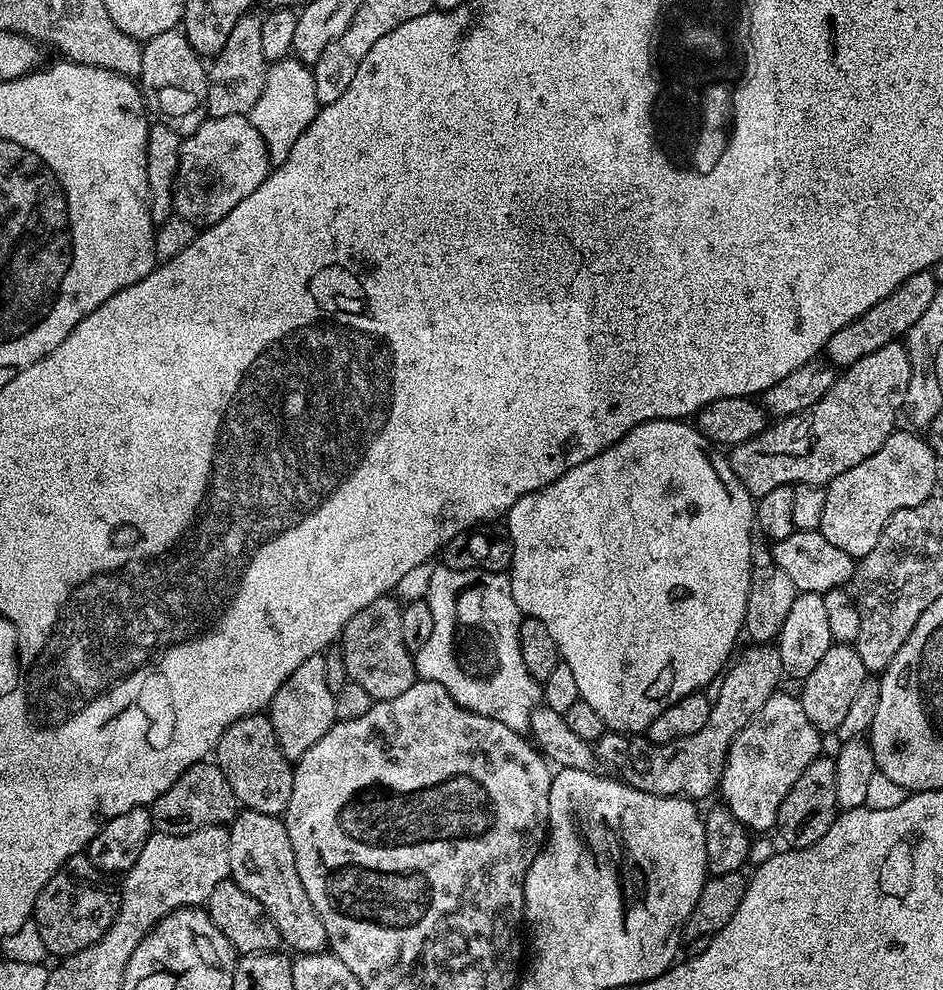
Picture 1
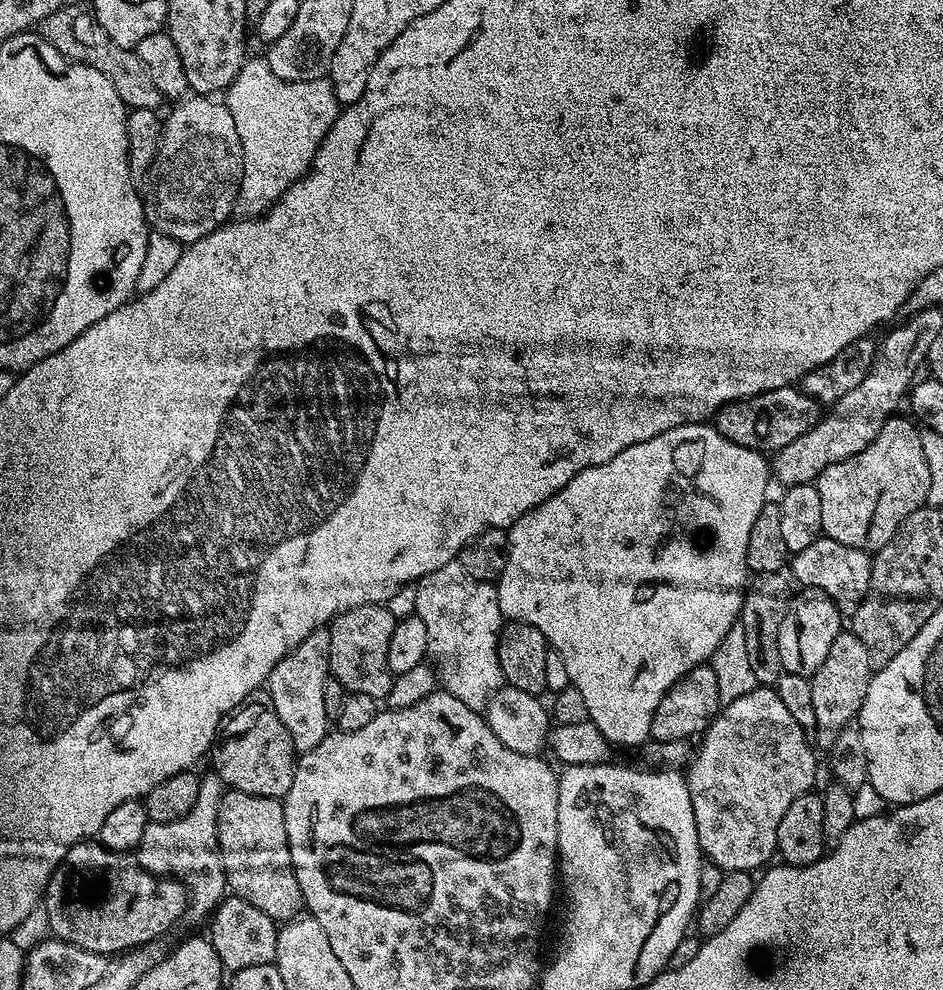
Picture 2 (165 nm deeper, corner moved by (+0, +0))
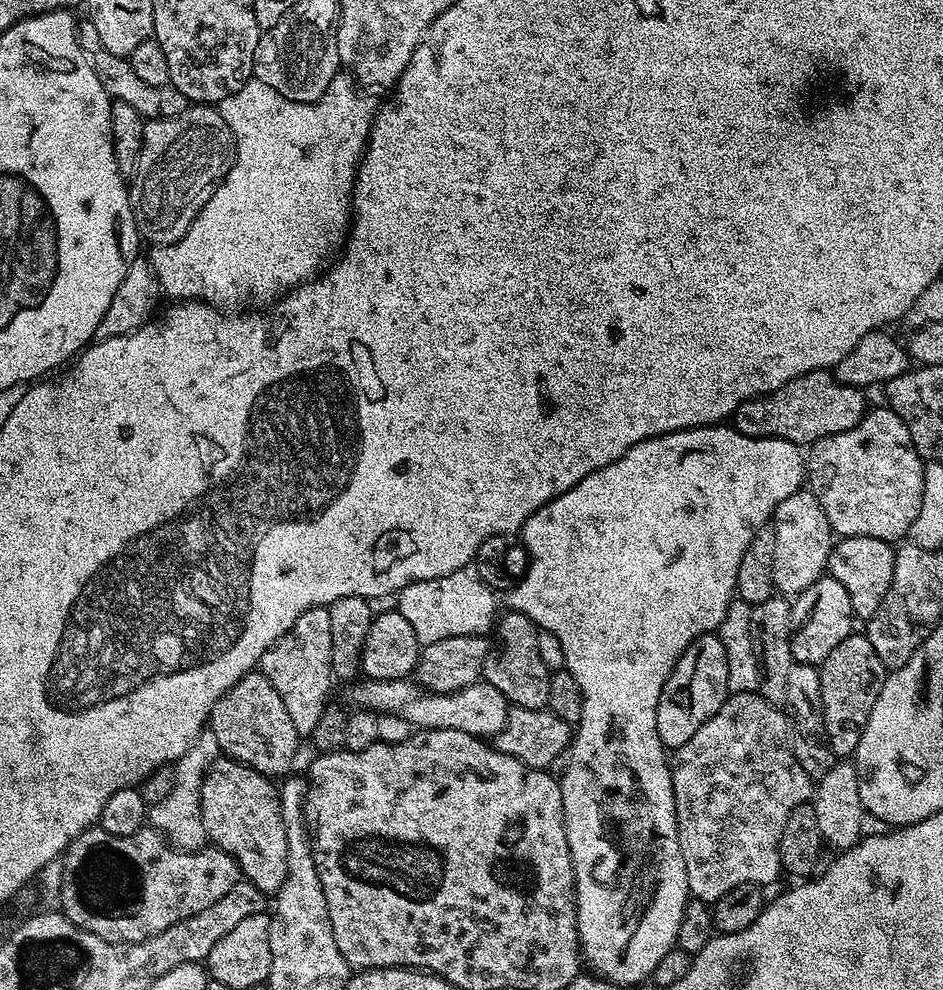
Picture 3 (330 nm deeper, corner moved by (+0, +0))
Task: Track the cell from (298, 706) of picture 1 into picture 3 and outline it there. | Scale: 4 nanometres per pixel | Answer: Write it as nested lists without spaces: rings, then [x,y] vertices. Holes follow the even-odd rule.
[[[327,607],[306,610],[306,614],[290,626],[288,633],[262,654],[258,670],[268,679],[270,686],[278,690],[286,706],[286,714],[290,714],[290,722],[294,722],[294,730],[298,730],[301,738],[311,737],[314,726],[318,726],[318,718],[322,718],[324,709],[329,707],[328,695],[334,685]]]

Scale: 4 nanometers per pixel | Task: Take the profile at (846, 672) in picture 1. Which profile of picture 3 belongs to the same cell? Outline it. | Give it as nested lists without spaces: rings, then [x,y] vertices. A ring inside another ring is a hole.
[[[853,634],[830,650],[830,658],[826,658],[819,669],[824,733],[828,736],[828,745],[833,757],[851,757],[858,742],[862,742],[862,730],[870,718],[870,710],[874,710],[874,702],[878,702],[878,694],[882,694],[886,675],[882,658],[878,658],[874,646],[870,646],[867,635]]]

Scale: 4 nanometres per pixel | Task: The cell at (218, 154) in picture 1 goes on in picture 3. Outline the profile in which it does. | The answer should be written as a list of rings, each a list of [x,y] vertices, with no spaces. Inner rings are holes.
[[[197,104],[174,118],[147,121],[142,150],[138,154],[138,162],[131,174],[128,190],[137,232],[147,243],[149,240],[149,245],[152,246],[178,242],[178,238],[182,238],[186,230],[190,230],[194,218],[198,218],[206,202],[214,199],[218,189],[227,181],[235,161],[236,139],[215,107]]]

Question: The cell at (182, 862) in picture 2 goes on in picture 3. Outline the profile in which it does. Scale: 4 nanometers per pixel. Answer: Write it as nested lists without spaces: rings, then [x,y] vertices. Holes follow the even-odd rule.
[[[210,730],[201,732],[200,737],[186,754],[182,754],[174,764],[173,788],[168,794],[148,809],[147,823],[163,834],[169,844],[180,848],[183,852],[196,852],[209,843],[206,826],[202,826],[202,782],[204,775],[210,770],[215,760],[221,759],[218,738]]]

